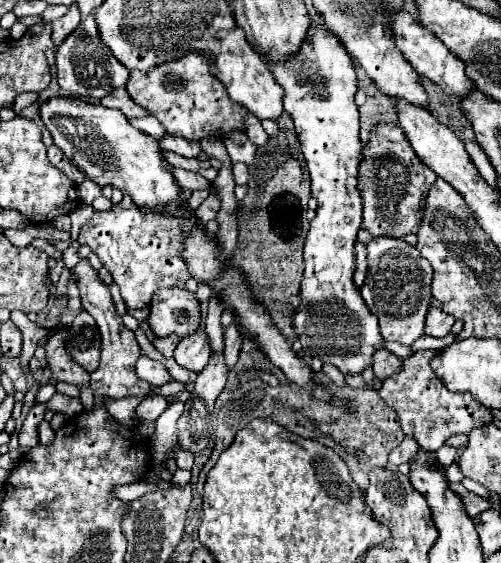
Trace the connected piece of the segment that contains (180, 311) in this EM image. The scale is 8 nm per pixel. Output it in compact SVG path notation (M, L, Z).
M161 288L153 294L147 322L153 334L159 338L169 334L185 338L201 324L199 300L185 288Z

